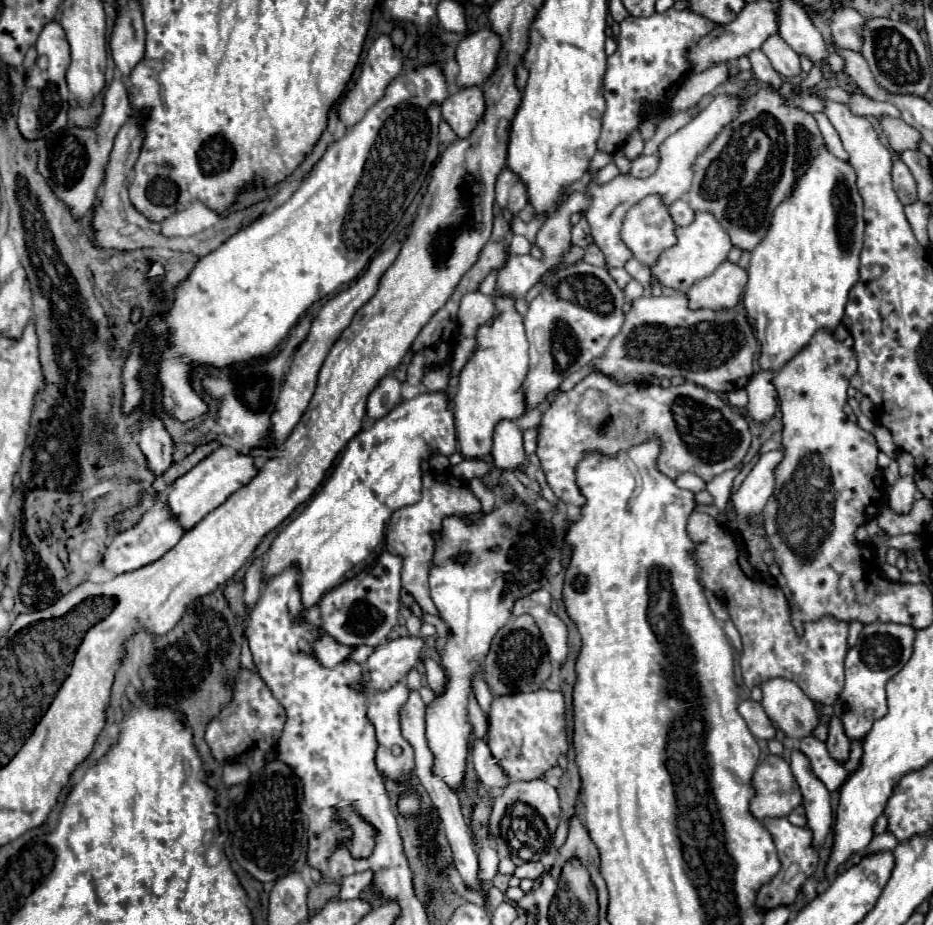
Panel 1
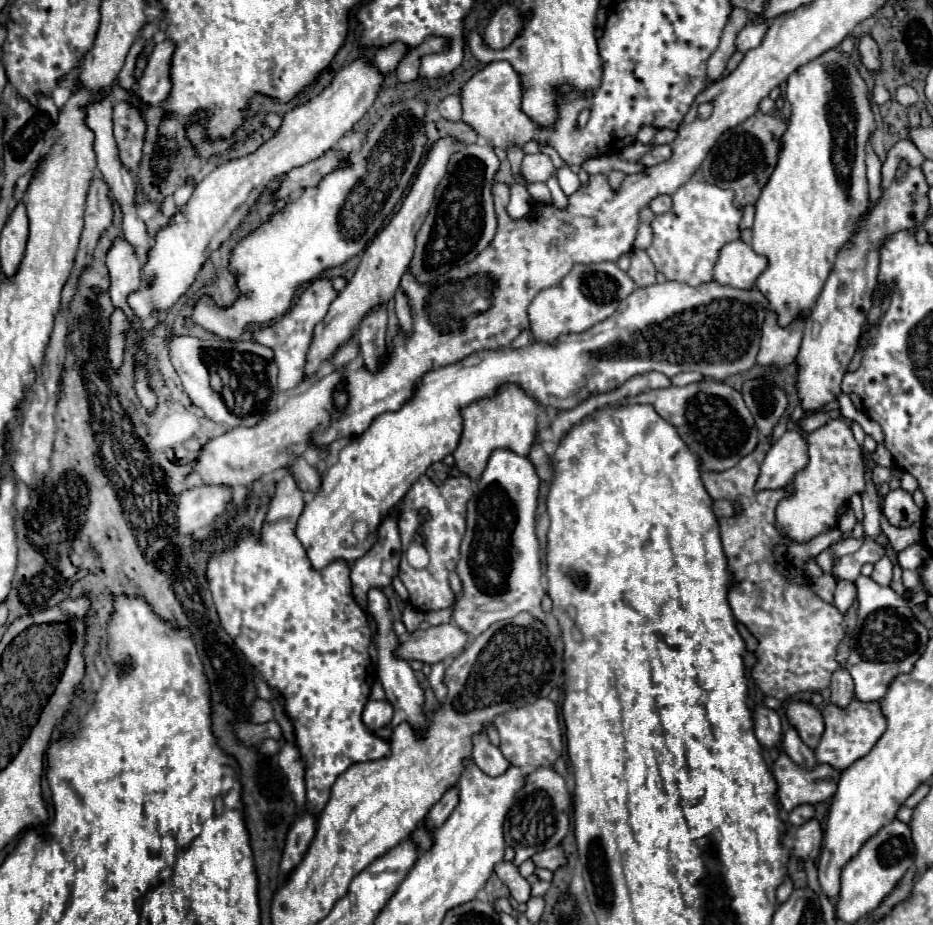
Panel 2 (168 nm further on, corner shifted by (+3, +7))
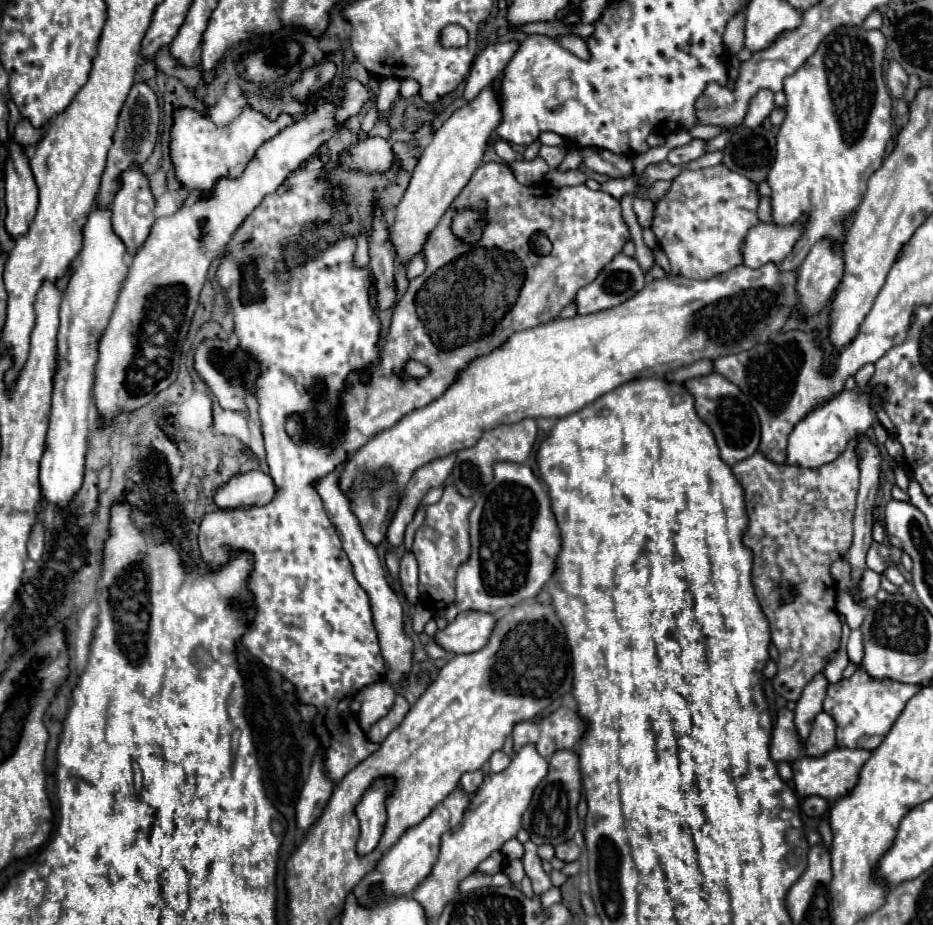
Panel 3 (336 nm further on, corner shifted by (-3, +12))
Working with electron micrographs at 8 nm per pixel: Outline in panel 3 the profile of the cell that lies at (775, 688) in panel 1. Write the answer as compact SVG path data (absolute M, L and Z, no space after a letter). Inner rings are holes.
M818 713L812 723L812 733L804 743L806 755L824 755L836 747L836 721L828 713Z

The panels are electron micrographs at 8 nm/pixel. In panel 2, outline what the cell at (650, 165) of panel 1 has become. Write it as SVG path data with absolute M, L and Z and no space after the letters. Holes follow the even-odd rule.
M656 146L652 152L648 152L646 156L642 156L642 164L644 166L654 166L654 164L660 164L660 162L666 162L666 160L670 160L670 156L672 156L672 148L670 146Z

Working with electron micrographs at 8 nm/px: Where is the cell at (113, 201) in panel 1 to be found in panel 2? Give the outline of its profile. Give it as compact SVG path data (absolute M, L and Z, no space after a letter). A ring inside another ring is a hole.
M162 40L154 46L154 52L148 60L144 76L138 80L138 90L136 90L136 94L144 104L156 106L168 98L172 90L172 80L170 80L172 54L174 54L172 40Z

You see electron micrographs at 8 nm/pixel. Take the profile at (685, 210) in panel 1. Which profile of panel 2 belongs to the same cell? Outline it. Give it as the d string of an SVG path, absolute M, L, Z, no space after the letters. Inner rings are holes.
M666 194L656 196L654 200L650 200L650 210L652 210L654 214L664 214L664 212L670 210L670 206L672 206L672 200L670 200L670 196L666 196Z

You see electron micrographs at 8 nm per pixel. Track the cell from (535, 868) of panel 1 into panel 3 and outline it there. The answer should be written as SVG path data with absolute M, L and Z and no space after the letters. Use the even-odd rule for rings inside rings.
M566 841L566 843L560 843L556 845L556 857L562 859L564 863L570 863L570 861L576 861L580 855L580 847L574 843L574 841Z

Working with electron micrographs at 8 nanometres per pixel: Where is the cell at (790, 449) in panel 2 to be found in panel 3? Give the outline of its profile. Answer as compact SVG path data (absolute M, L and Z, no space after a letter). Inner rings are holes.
M854 389L854 391L842 391L840 397L810 411L788 435L786 465L818 469L818 467L838 459L838 455L846 449L846 443L852 437L856 437L858 433L864 433L876 421L874 403L878 403L874 393L870 393L870 397L868 397L868 393Z

